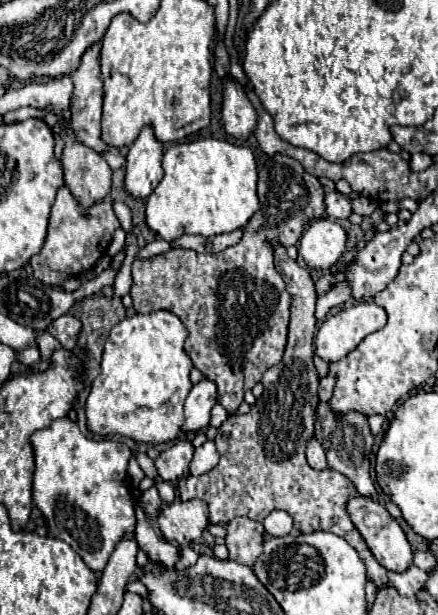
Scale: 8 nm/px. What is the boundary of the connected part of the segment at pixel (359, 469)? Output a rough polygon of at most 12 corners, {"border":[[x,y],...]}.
{"border":[[316,412],[314,436],[328,466],[360,496],[376,498],[370,478],[374,436],[364,414]]}

